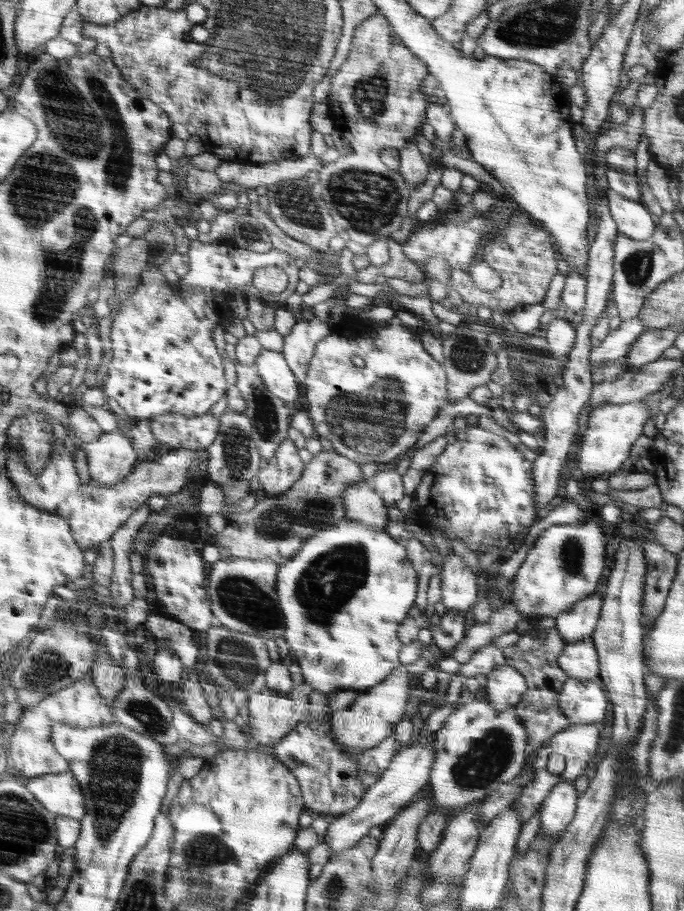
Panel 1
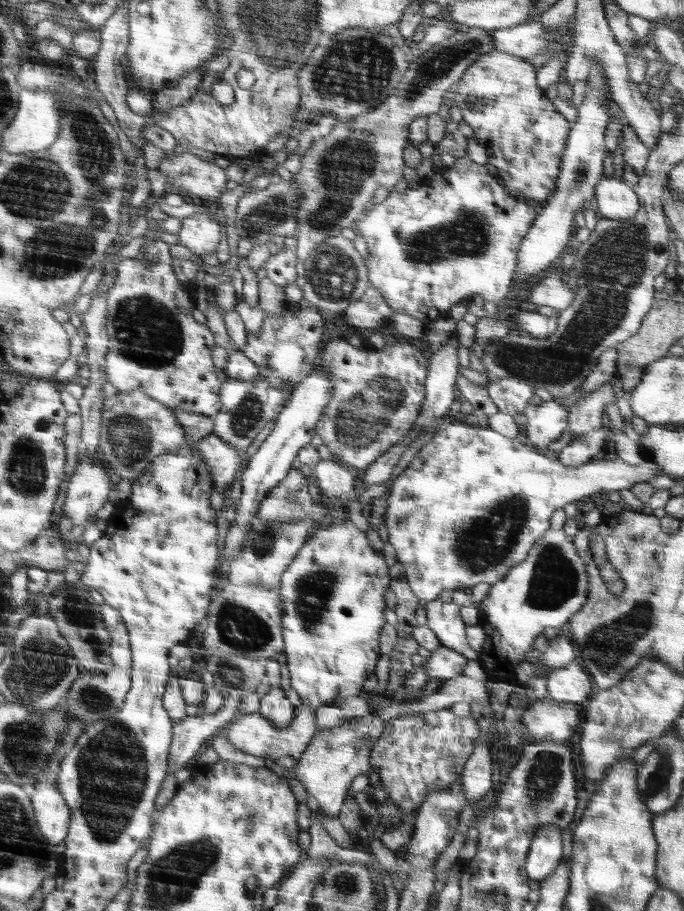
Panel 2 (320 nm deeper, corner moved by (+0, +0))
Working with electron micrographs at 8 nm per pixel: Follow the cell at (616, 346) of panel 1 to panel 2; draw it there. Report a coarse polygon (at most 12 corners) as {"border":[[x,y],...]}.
{"border":[[555,398],[531,407],[526,440],[537,450],[567,430],[568,409]]}

